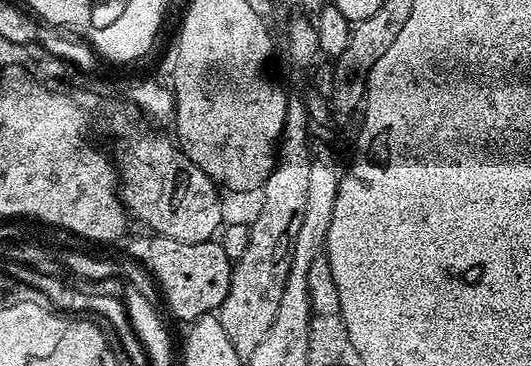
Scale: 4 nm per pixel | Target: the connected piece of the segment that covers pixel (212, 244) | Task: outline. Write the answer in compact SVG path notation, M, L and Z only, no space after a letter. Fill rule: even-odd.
M160 236L150 237L147 244L146 267L154 277L161 293L161 300L179 320L194 322L202 316L212 315L229 294L229 282L233 262L219 245L218 239L205 242L177 242L177 238Z

